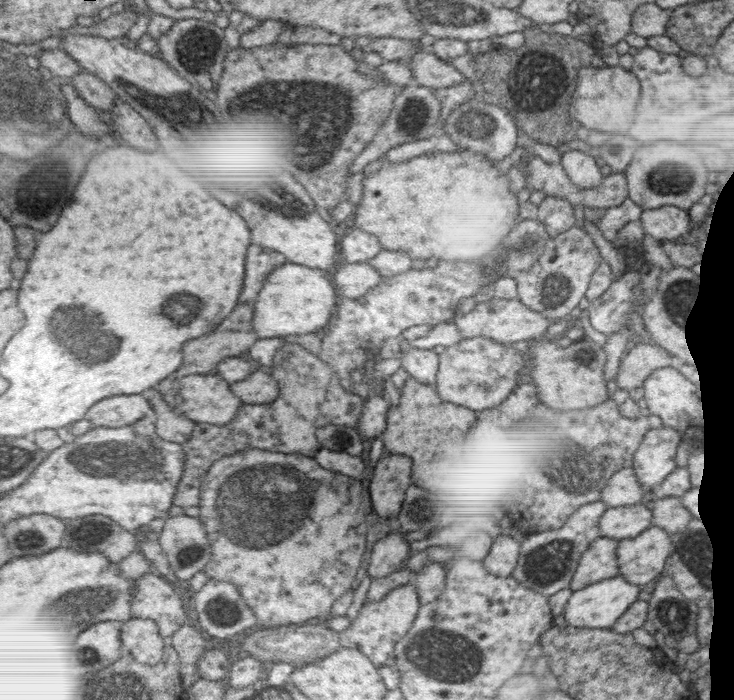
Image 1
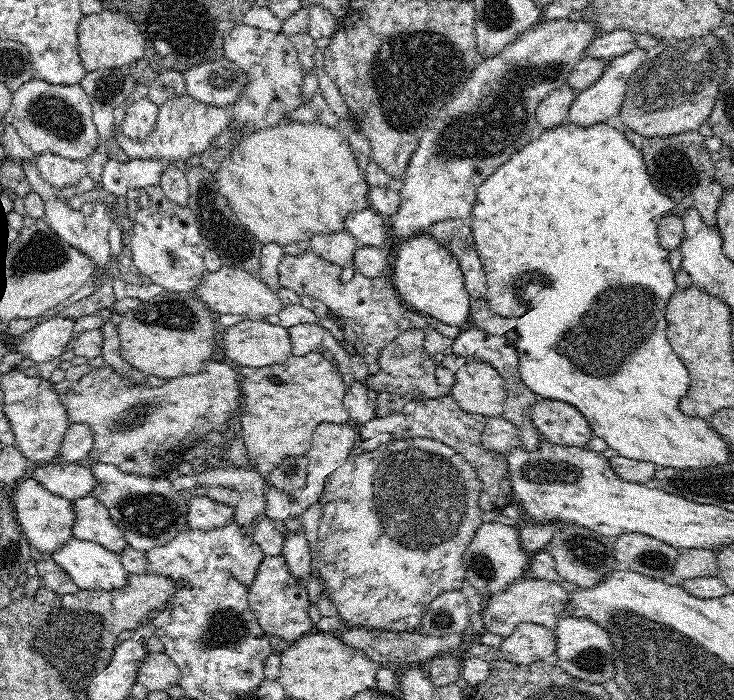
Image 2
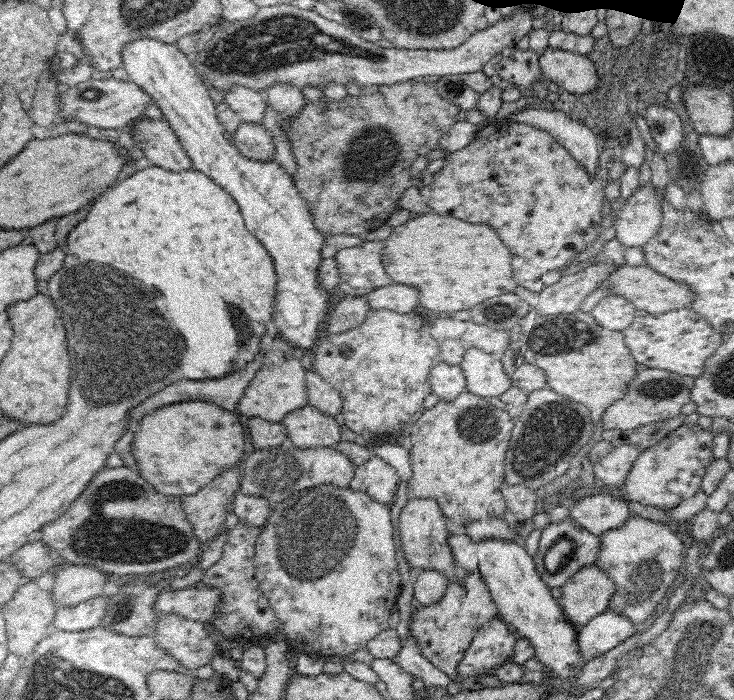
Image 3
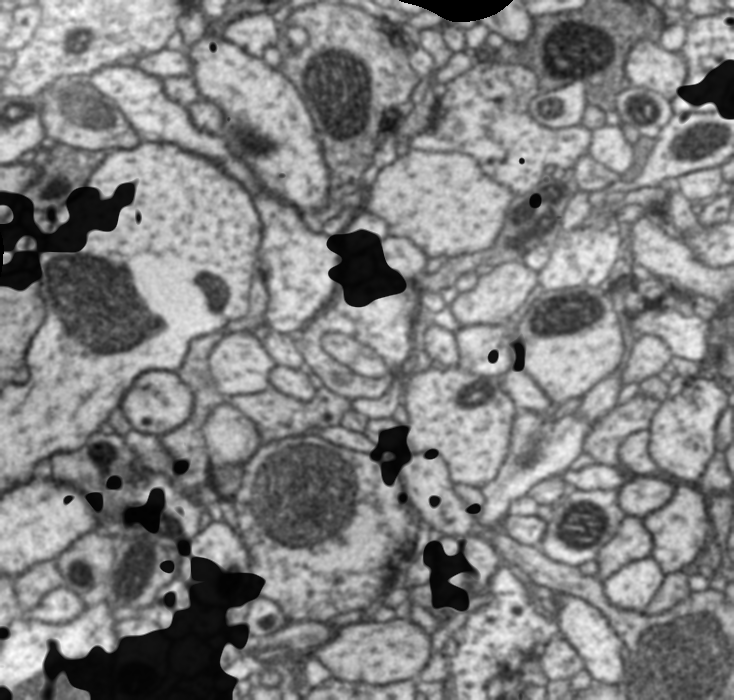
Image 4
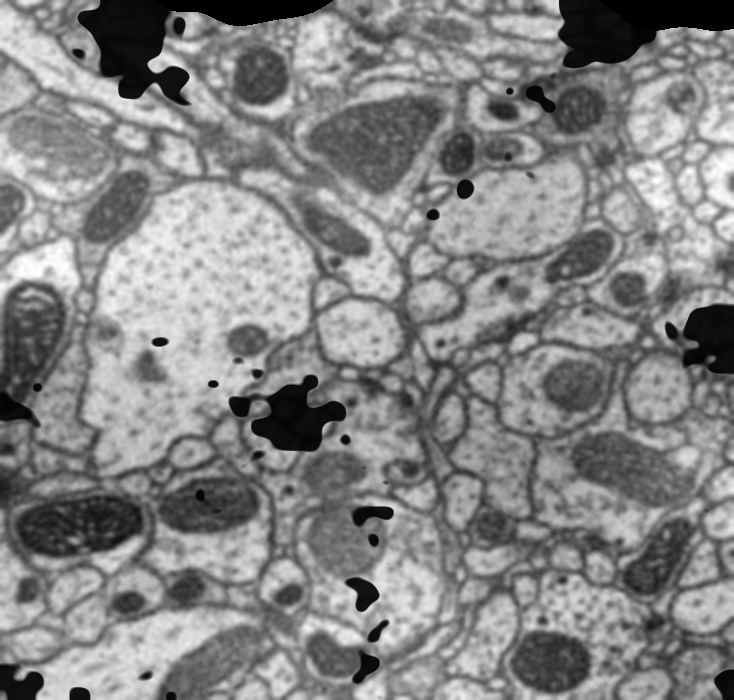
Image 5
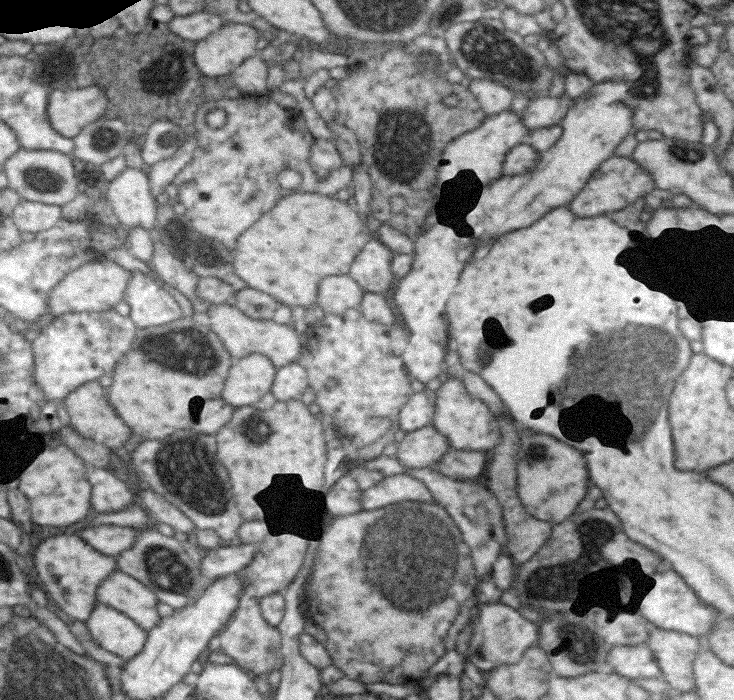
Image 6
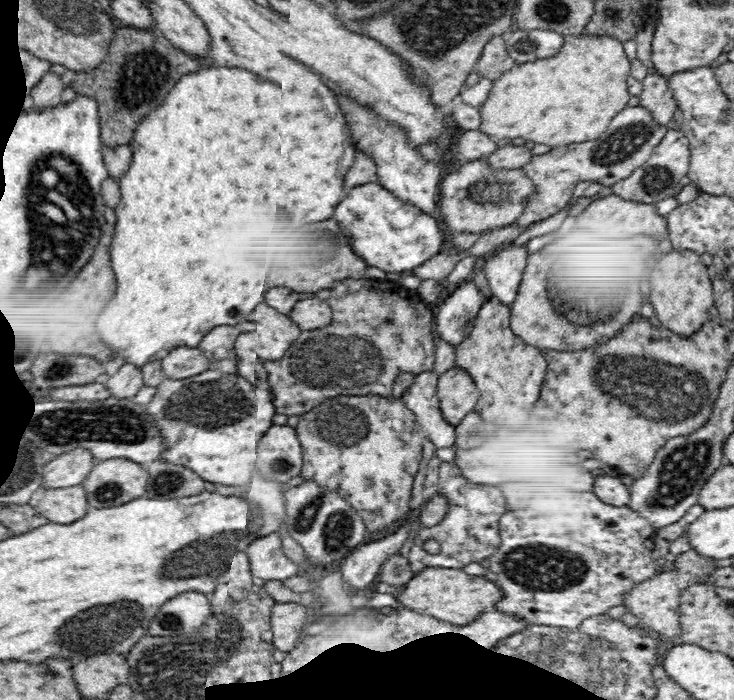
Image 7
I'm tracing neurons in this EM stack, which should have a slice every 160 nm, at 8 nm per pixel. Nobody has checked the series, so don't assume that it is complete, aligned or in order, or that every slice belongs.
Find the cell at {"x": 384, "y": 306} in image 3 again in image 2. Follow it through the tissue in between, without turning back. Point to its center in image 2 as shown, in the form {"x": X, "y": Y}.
{"x": 337, "y": 248}

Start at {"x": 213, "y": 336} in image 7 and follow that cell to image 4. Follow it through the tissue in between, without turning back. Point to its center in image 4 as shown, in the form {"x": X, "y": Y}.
{"x": 233, "y": 436}

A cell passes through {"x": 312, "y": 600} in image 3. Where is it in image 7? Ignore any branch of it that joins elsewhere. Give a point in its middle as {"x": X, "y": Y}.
{"x": 367, "y": 448}

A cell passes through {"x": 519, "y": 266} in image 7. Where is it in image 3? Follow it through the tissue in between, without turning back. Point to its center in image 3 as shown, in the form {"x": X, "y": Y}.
{"x": 446, "y": 382}

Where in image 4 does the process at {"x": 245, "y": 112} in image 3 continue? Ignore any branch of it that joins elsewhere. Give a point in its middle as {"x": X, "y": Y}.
{"x": 166, "y": 64}

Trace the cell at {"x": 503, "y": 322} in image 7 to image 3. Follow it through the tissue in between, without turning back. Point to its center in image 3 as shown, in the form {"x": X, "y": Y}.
{"x": 457, "y": 446}

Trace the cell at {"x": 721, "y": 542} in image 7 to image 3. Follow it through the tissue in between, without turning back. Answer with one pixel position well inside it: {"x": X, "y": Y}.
{"x": 606, "y": 632}

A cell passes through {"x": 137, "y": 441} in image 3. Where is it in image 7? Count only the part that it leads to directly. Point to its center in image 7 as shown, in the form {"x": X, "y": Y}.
{"x": 189, "y": 362}

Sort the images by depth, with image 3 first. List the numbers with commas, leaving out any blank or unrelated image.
3, 6, 4, 2, 1, 5, 7

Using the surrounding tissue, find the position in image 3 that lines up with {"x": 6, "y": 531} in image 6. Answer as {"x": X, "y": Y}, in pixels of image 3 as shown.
{"x": 725, "y": 509}

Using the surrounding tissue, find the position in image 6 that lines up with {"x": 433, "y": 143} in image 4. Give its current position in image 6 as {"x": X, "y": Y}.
{"x": 305, "y": 171}

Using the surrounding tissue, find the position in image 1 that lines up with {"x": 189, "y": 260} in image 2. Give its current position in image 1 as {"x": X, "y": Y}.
{"x": 532, "y": 298}

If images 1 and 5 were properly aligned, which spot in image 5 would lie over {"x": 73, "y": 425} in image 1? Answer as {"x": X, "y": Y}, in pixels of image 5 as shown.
{"x": 160, "y": 481}

